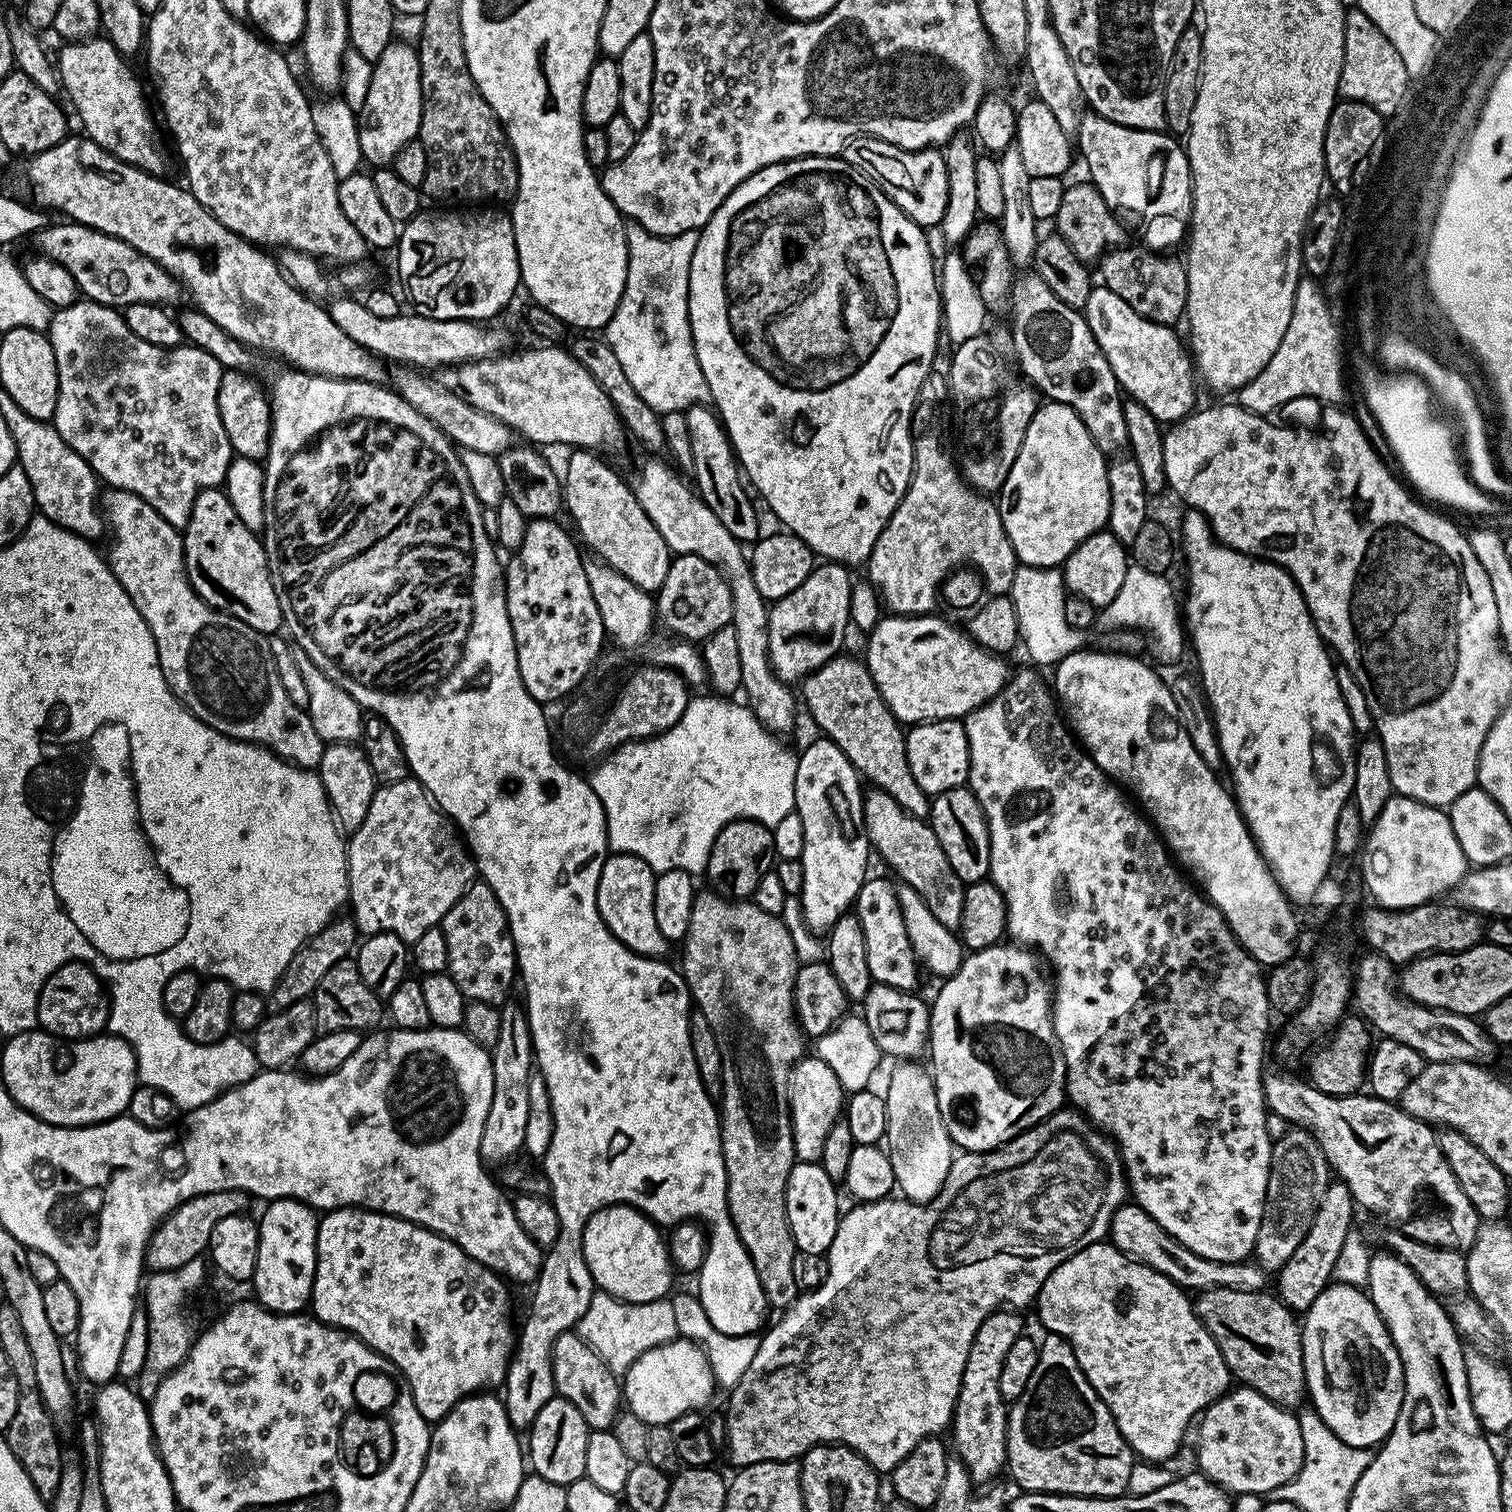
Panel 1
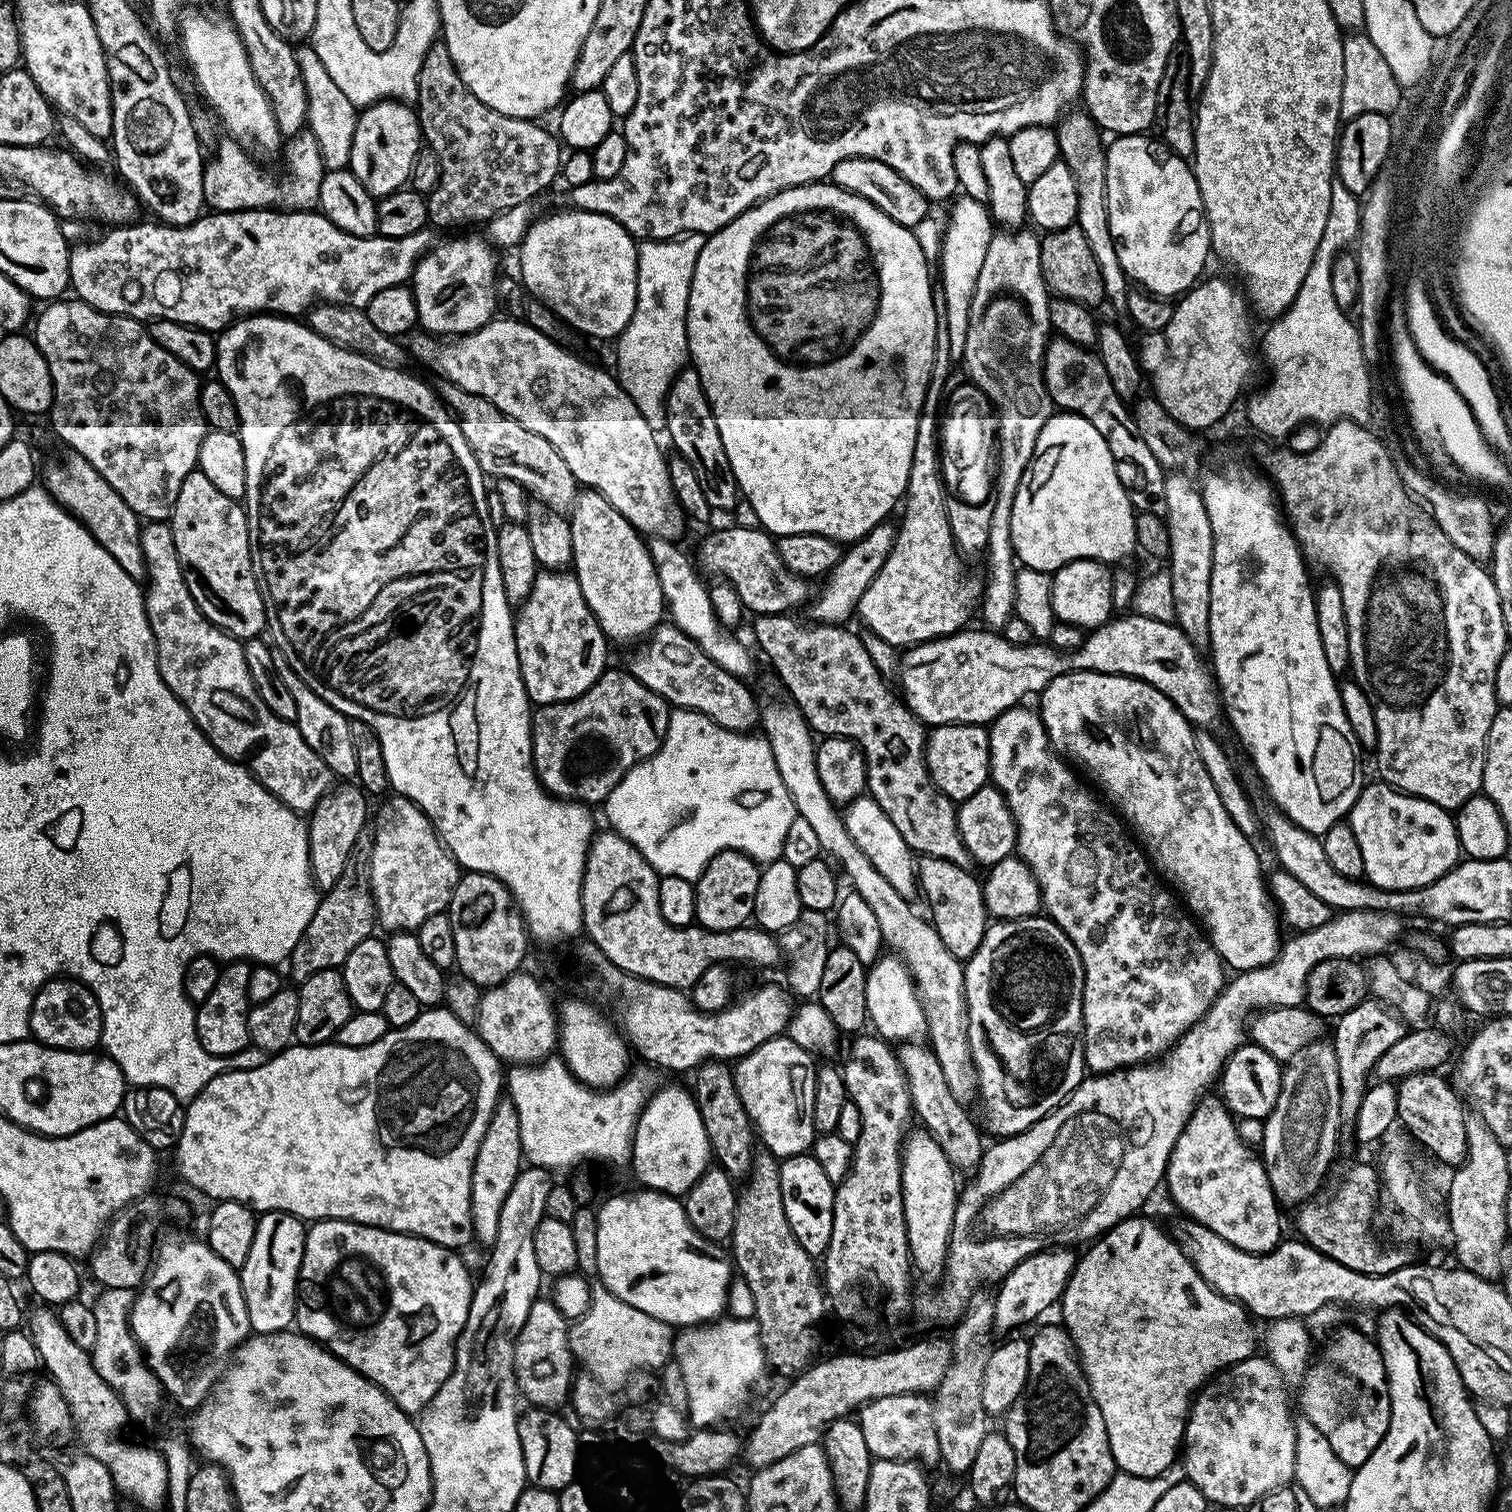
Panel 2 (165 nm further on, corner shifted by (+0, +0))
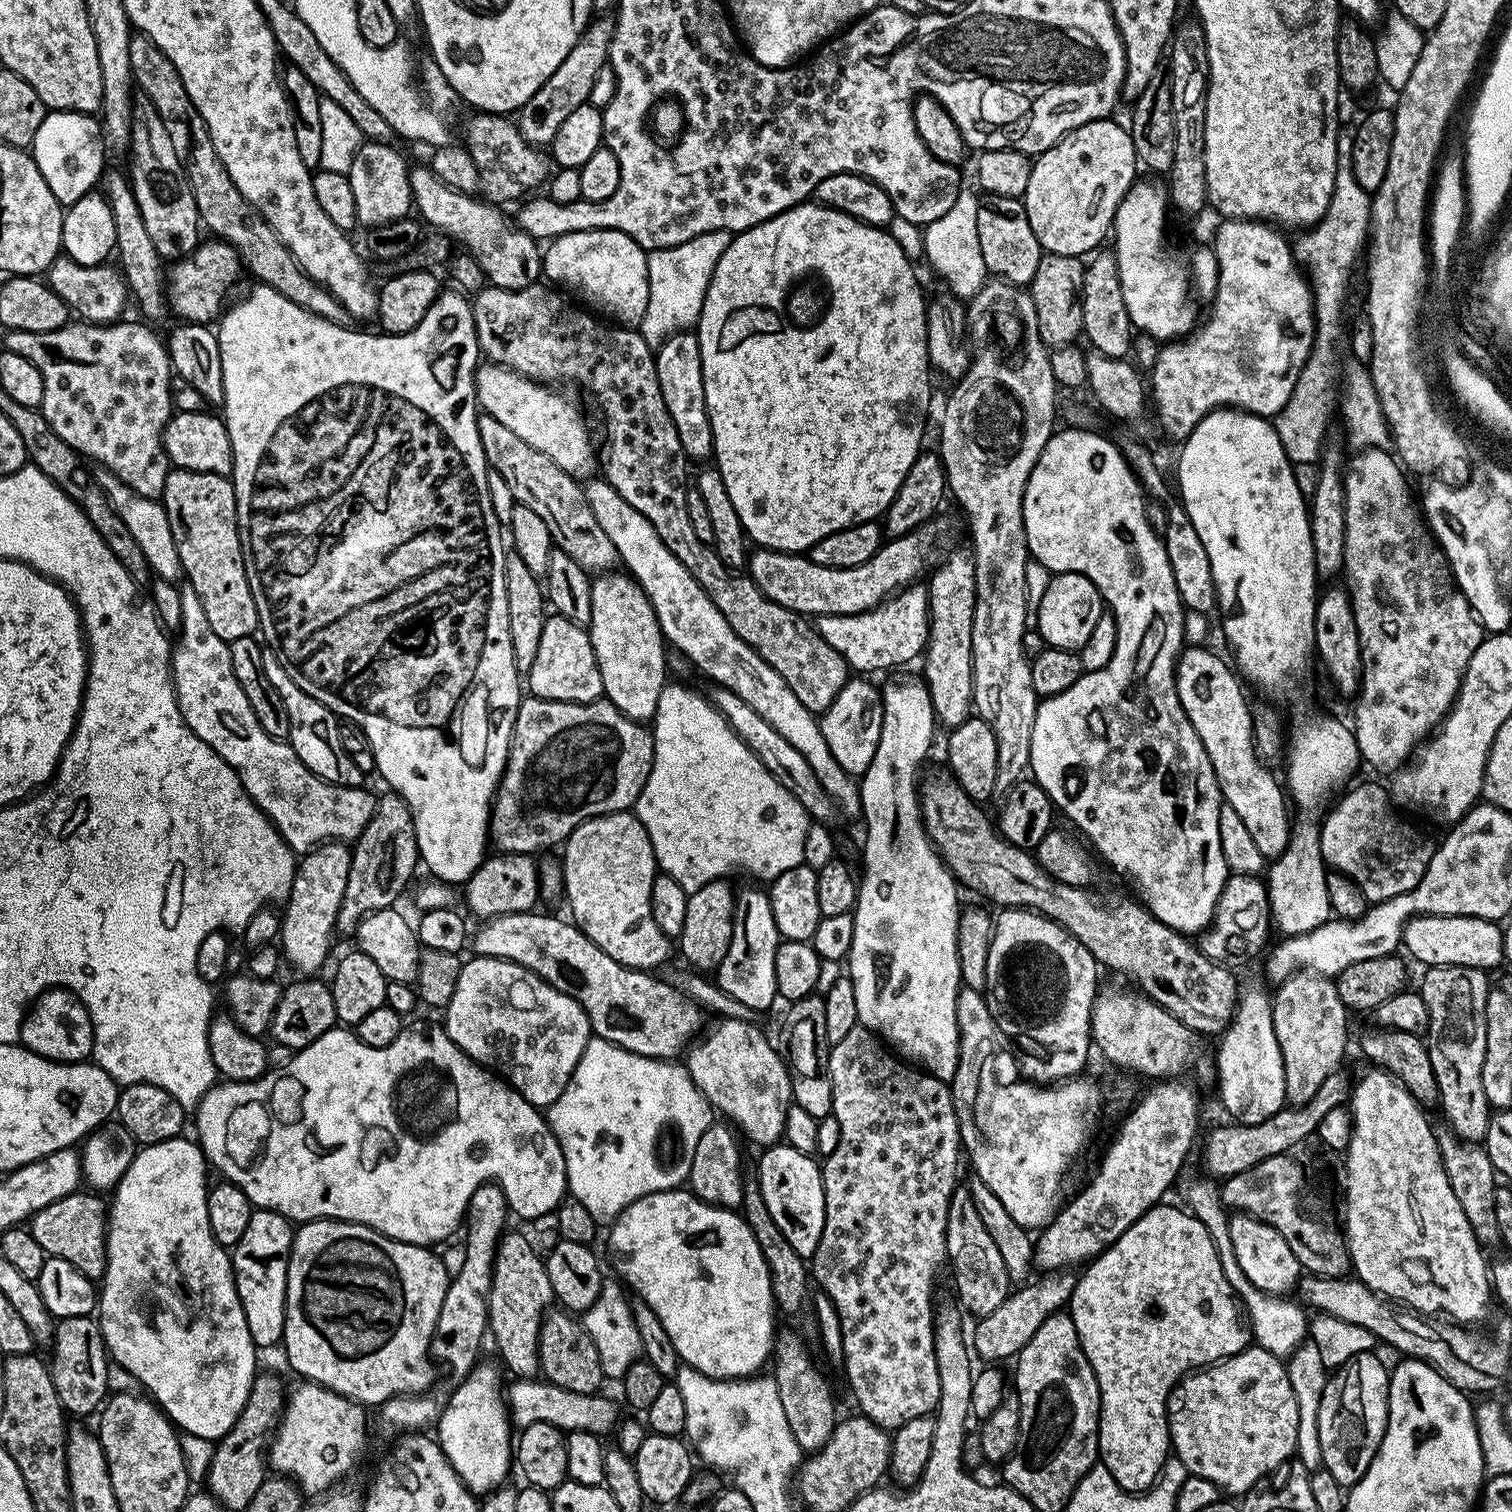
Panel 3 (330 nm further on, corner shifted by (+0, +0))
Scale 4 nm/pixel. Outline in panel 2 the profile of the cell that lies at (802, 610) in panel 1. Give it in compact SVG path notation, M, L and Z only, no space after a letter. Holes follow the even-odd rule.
M885 522L874 526L874 530L866 533L861 540L849 543L844 548L844 556L834 566L834 570L829 572L823 581L824 589L820 593L811 597L806 611L809 612L811 619L818 624L838 624L843 625L848 619L856 616L856 607L866 594L870 582L878 578L878 570L882 570L882 562L890 558L890 550L894 546L897 525L892 522Z

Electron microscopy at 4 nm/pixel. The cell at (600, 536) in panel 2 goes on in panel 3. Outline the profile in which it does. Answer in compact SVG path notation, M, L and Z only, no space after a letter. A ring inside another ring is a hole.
M613 570L607 574L600 574L592 580L592 593L590 594L590 622L586 631L590 642L594 646L596 665L602 674L604 696L626 718L648 722L655 717L658 706L658 694L662 694L666 683L664 672L669 671L666 641L660 630L660 623L654 614L648 595L642 591L640 585L632 579L631 575L619 576L619 571Z

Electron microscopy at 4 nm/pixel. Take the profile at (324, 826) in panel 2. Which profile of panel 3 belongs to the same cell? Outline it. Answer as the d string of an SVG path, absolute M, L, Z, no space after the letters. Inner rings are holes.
M329 842L319 844L311 852L303 853L296 869L296 877L292 883L292 890L288 895L286 907L282 912L282 923L278 937L282 956L300 971L300 974L316 974L320 967L328 960L328 951L332 948L332 936L336 932L336 919L338 910L342 906L342 898L346 894L346 882L350 878L352 865L352 848L344 842Z

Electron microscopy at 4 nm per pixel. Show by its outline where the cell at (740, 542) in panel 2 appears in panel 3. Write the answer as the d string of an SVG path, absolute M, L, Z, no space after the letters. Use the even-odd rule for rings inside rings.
M937 514L905 536L893 536L881 543L874 558L862 562L862 566L834 570L830 566L818 566L818 562L809 560L804 554L757 547L756 553L747 557L746 572L767 600L773 600L778 606L798 612L805 618L865 612L877 608L901 588L927 577L933 568L944 563L951 552L957 551L960 524L954 517L944 515Z

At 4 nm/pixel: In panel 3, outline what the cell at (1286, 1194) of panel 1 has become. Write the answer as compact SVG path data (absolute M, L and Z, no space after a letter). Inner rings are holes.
M1301 970L1295 972L1289 980L1283 981L1280 988L1274 992L1272 1000L1272 1025L1274 1034L1278 1038L1278 1046L1282 1050L1282 1062L1284 1063L1284 1077L1286 1078L1287 1103L1295 1106L1310 1102L1318 1091L1318 1086L1326 1082L1331 1072L1341 1067L1340 1059L1348 1048L1348 1016L1349 1009L1338 998L1338 990L1335 983L1327 976L1321 976L1318 972Z

